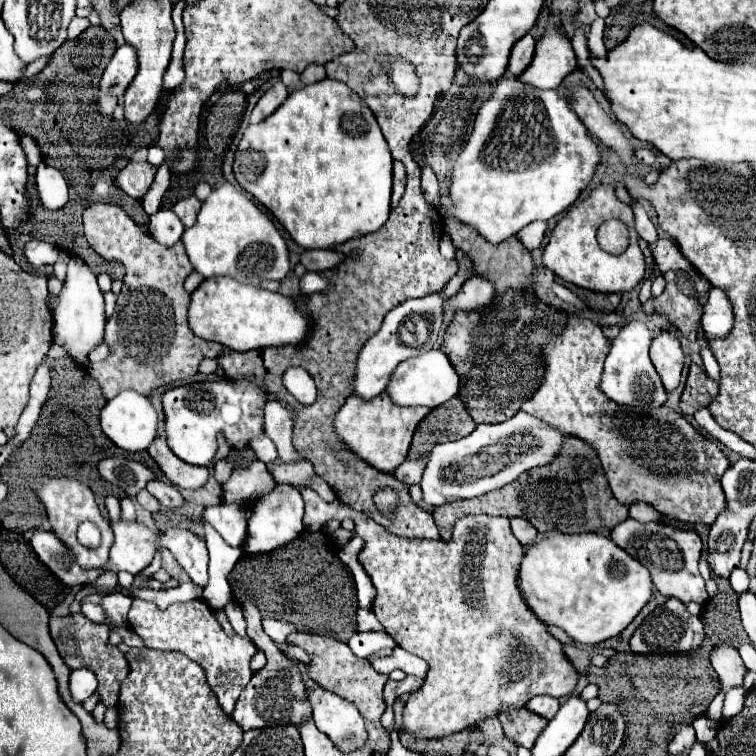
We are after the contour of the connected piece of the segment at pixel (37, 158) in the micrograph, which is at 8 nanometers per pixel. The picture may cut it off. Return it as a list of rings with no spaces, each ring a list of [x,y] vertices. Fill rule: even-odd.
[[[24,135],[20,143],[22,143],[22,149],[24,149],[24,153],[26,153],[26,159],[28,159],[28,163],[36,167],[36,165],[42,161],[42,155],[40,155],[40,149],[38,149],[36,141],[34,141],[32,137]]]

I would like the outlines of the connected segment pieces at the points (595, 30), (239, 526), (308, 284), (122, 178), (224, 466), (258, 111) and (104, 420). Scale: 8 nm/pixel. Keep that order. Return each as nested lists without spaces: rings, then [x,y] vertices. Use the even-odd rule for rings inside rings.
[[[596,19],[588,31],[588,49],[596,55],[606,53],[606,47],[602,43],[602,31],[604,31],[604,19]]]
[[[214,505],[204,509],[204,519],[222,535],[230,547],[242,547],[246,537],[246,517],[240,505]]]
[[[306,271],[306,273],[302,275],[302,279],[300,279],[300,291],[306,293],[306,295],[310,295],[310,293],[318,293],[318,291],[324,289],[324,283],[326,283],[326,281],[324,281],[318,273],[310,273],[310,271]]]
[[[128,163],[128,167],[124,167],[116,179],[116,185],[128,193],[134,199],[142,199],[144,193],[150,189],[154,175],[156,175],[156,167],[152,167],[150,163]]]
[[[226,459],[218,461],[218,463],[214,465],[214,469],[212,469],[212,475],[214,475],[214,479],[216,479],[220,485],[224,485],[224,483],[228,481],[230,473],[232,473],[232,469],[230,469],[230,463],[228,463]]]
[[[274,83],[256,103],[256,107],[252,109],[250,115],[250,123],[260,123],[264,121],[268,115],[272,115],[288,97],[288,87],[284,83]]]
[[[122,391],[102,407],[100,427],[102,427],[102,433],[110,441],[114,441],[114,445],[118,445],[124,451],[136,453],[136,451],[148,449],[148,445],[156,437],[158,415],[156,415],[156,411],[154,411],[148,397],[144,397],[144,395],[136,393],[136,391]]]

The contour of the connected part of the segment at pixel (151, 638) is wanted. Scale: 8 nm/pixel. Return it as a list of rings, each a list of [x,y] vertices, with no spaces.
[[[134,599],[128,611],[128,625],[142,637],[148,649],[178,651],[184,653],[188,659],[196,661],[204,669],[208,685],[216,693],[220,707],[224,709],[226,715],[232,715],[242,689],[252,679],[250,659],[256,653],[256,647],[254,643],[242,639],[240,635],[228,637],[206,601],[196,599],[188,603],[172,603],[162,611],[156,603]]]

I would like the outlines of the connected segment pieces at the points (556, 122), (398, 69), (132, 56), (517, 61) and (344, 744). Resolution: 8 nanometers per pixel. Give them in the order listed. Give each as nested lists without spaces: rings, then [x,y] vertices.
[[[516,79],[500,81],[492,97],[480,107],[472,137],[454,163],[450,199],[454,211],[440,209],[442,217],[456,217],[472,225],[490,243],[502,243],[516,235],[522,227],[538,219],[552,219],[568,209],[592,181],[592,175],[602,159],[598,143],[588,135],[588,129],[570,109],[568,101],[556,89],[544,91],[524,85]]]
[[[400,59],[390,63],[390,71],[392,71],[392,81],[396,85],[396,89],[404,95],[414,95],[416,93],[416,71],[410,63],[402,63]]]
[[[124,43],[112,57],[110,65],[106,67],[102,81],[100,81],[100,91],[108,91],[112,95],[122,95],[130,81],[136,75],[136,49],[128,43]]]
[[[528,33],[524,35],[520,41],[516,41],[516,45],[512,47],[512,53],[510,53],[510,63],[508,63],[508,71],[516,77],[520,75],[532,61],[534,57],[534,37]]]
[[[308,689],[316,727],[326,733],[340,751],[358,751],[366,743],[366,727],[360,711],[350,701],[322,689]]]

